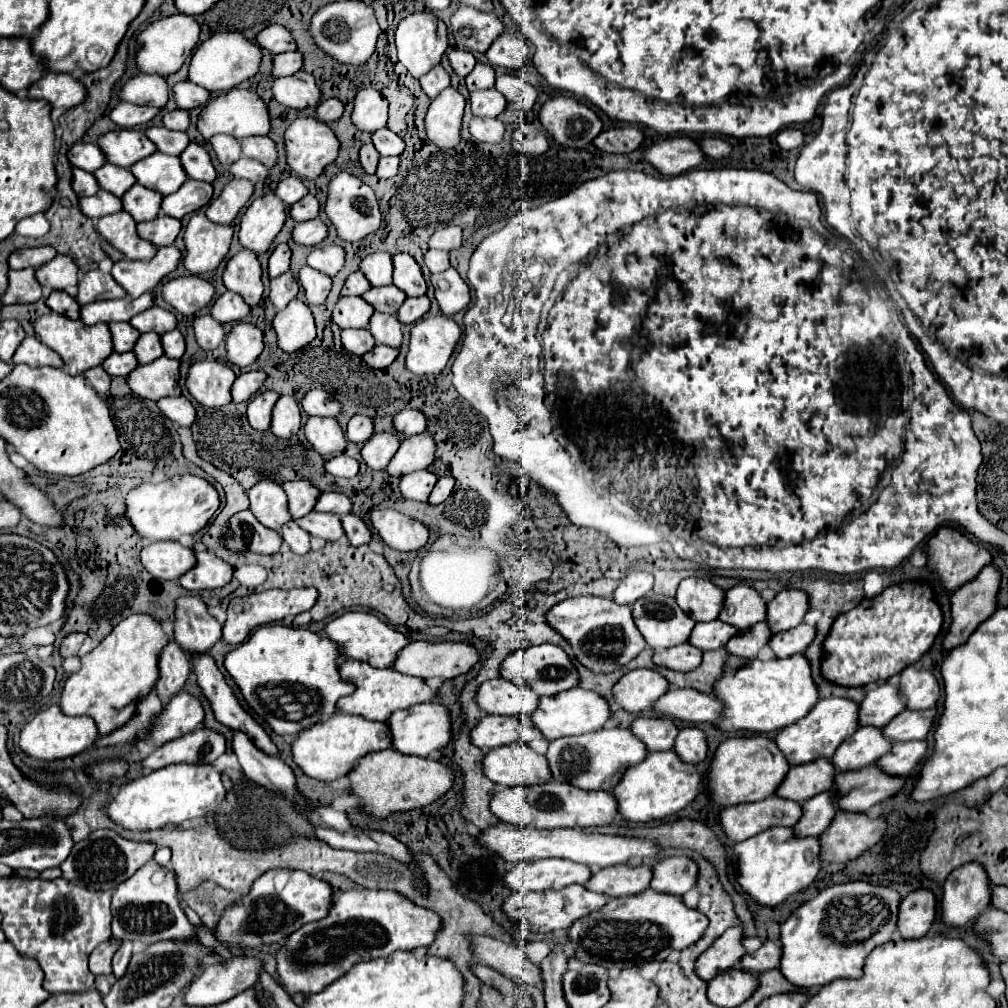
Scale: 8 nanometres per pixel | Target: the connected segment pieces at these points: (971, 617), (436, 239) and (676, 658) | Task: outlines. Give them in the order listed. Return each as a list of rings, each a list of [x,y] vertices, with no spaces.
[[[985,565],[977,579],[959,587],[951,597],[953,623],[945,635],[943,649],[949,651],[969,639],[981,621],[991,617],[997,609],[997,593],[1001,585],[1001,571],[995,565]]]
[[[447,225],[439,231],[435,231],[429,239],[431,249],[443,249],[443,251],[453,251],[461,247],[461,227],[457,225]]]
[[[689,641],[681,643],[679,647],[669,647],[669,649],[657,649],[655,651],[655,665],[665,665],[675,671],[693,671],[701,663],[703,651],[699,647],[693,647]]]

